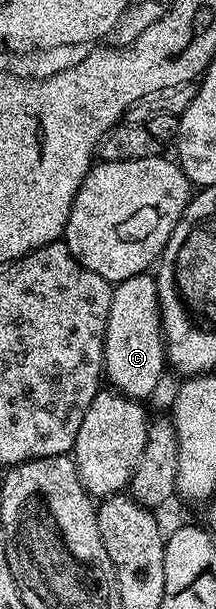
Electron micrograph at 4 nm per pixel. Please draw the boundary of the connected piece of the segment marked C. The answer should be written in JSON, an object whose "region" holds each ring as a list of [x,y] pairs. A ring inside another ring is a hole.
{"region":[[[146,272],[139,276],[131,276],[127,280],[113,286],[111,312],[107,316],[107,332],[105,333],[105,365],[104,377],[114,391],[126,398],[147,400],[151,392],[155,392],[155,383],[161,374],[166,373],[165,338],[161,335],[161,309],[157,295],[157,279],[152,273]]]}

